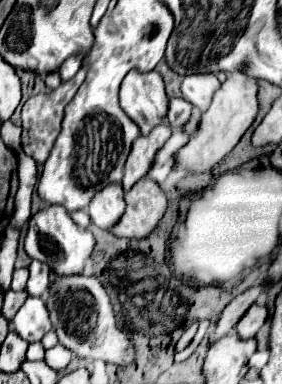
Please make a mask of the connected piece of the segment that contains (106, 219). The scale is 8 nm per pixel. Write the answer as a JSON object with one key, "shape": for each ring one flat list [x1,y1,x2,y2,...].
{"shape":[[111,184,103,188,89,204,89,216,91,222,103,230,109,230,117,224,121,214,125,212,125,200,123,200,123,188,121,184]]}

